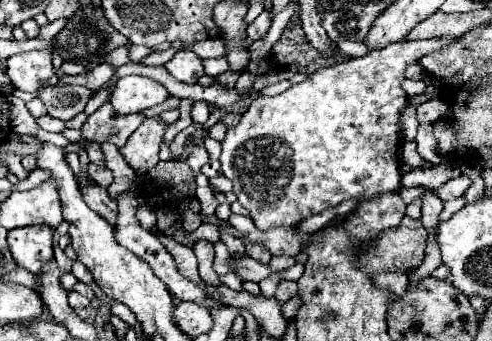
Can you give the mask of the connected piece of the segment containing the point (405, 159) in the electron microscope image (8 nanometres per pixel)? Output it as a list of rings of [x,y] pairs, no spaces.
[[[415,140],[403,143],[399,157],[401,157],[402,163],[409,163],[409,165],[413,165],[413,168],[420,168],[425,162],[417,152]]]

